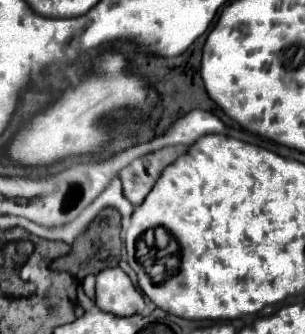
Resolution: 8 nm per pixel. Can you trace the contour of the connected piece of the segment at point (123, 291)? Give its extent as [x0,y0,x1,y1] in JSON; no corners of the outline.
[96,266,146,316]

